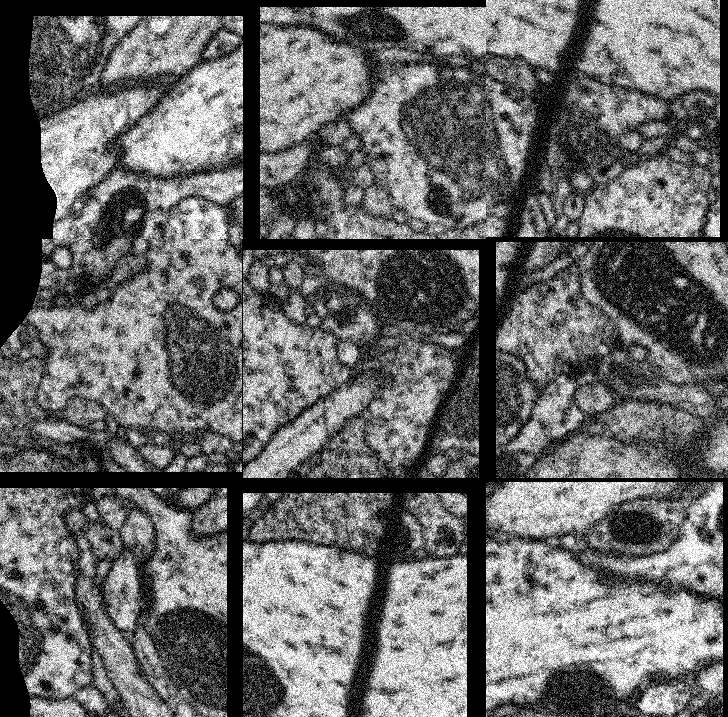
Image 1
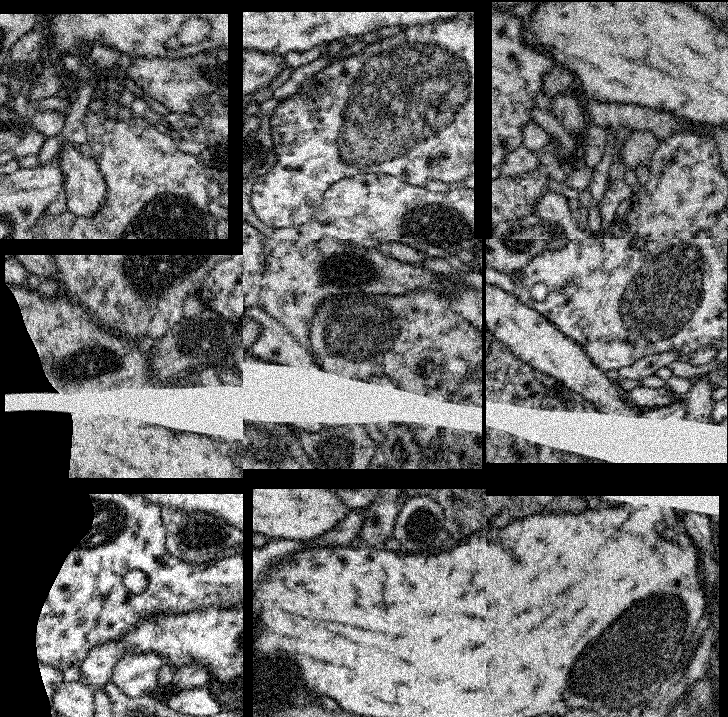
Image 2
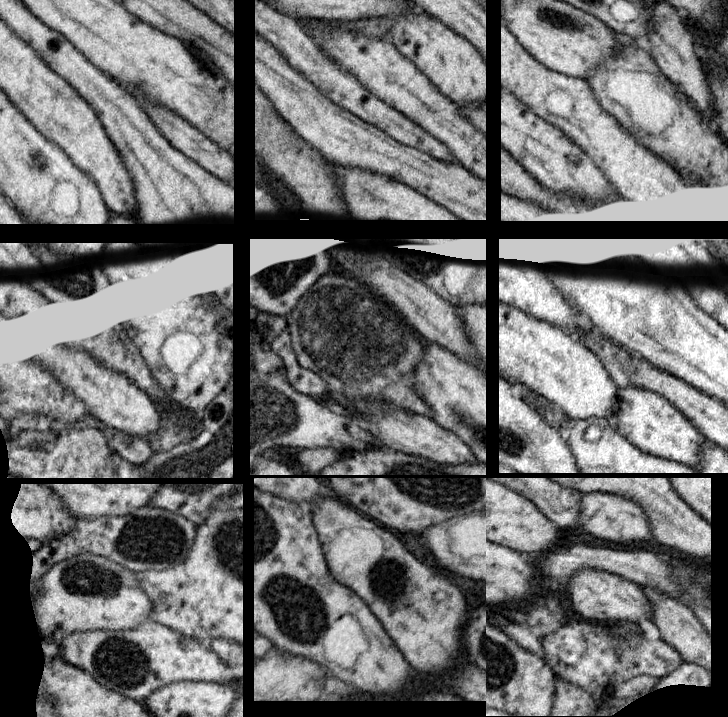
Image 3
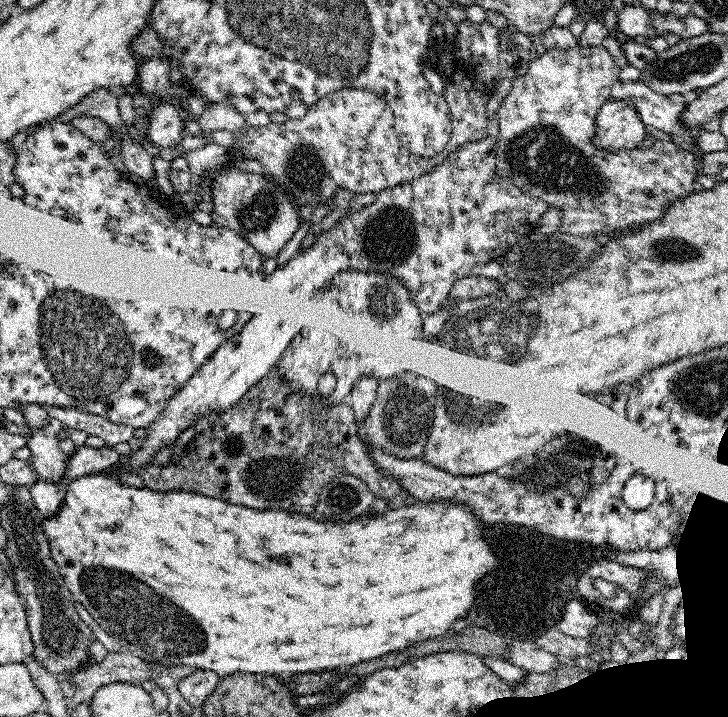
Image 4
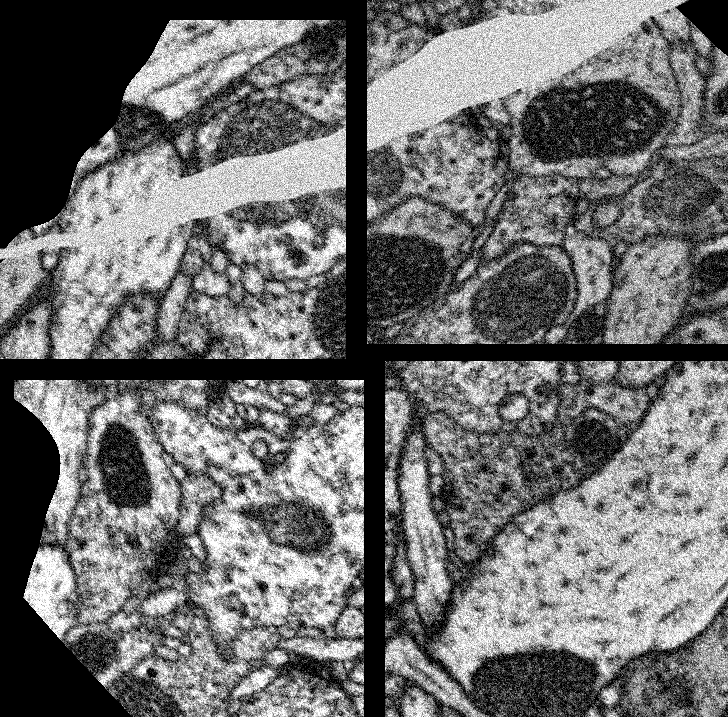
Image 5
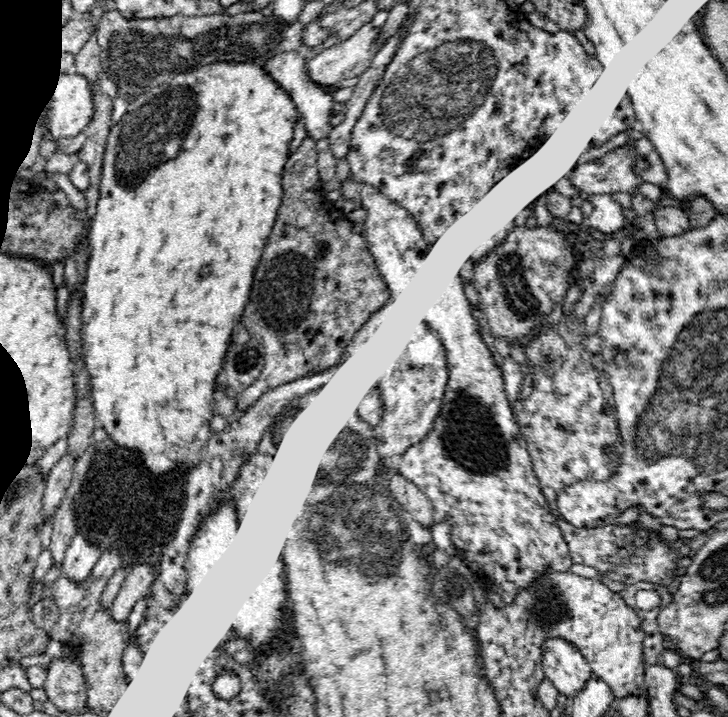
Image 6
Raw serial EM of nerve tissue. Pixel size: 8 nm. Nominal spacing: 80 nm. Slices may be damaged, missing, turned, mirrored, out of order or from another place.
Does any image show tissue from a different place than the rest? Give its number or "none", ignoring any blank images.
3

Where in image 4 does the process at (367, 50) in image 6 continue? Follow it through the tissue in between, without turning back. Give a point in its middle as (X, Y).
(50, 460)

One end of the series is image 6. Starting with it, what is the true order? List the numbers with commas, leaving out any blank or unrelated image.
6, 4, 2, 1, 5

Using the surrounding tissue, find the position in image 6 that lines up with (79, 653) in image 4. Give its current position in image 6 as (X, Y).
(116, 69)

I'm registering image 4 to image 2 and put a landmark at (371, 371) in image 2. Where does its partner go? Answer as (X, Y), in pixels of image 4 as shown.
(374, 378)

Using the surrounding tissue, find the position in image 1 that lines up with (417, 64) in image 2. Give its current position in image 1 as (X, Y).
(446, 96)

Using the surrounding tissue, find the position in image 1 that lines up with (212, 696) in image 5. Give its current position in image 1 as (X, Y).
(9, 411)

